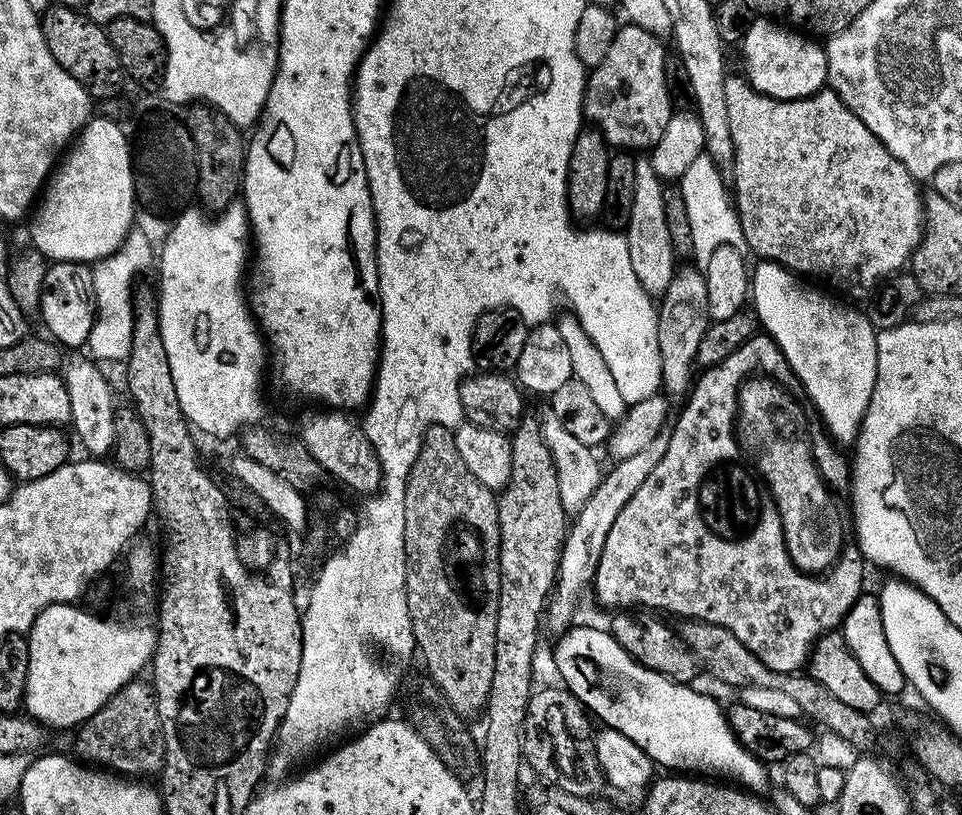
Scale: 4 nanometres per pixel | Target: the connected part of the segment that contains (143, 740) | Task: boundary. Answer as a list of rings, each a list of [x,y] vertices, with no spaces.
[[[137,678],[122,686],[122,690],[115,692],[92,717],[75,729],[75,755],[81,761],[101,769],[113,768],[116,771],[113,773],[127,774],[132,778],[144,778],[140,776],[148,776],[151,772],[156,774],[163,769],[164,731],[160,729],[153,689],[142,681]]]

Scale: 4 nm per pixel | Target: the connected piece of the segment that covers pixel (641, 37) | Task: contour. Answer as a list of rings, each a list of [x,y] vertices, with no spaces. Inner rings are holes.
[[[628,22],[624,25],[617,27],[616,37],[614,43],[610,45],[610,51],[606,53],[606,58],[602,58],[602,62],[596,68],[591,69],[587,73],[586,83],[584,85],[584,116],[589,120],[591,127],[597,128],[600,133],[604,135],[605,142],[608,143],[613,149],[616,150],[637,150],[636,148],[644,148],[650,150],[658,142],[658,138],[662,138],[662,130],[666,130],[666,122],[670,122],[674,105],[672,100],[668,97],[668,80],[664,77],[664,43],[665,41],[659,36],[655,36],[650,30],[644,30],[637,24]]]

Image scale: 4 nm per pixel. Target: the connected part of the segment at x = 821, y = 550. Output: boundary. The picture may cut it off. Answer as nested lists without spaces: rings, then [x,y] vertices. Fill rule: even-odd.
[[[757,374],[740,385],[736,411],[736,438],[740,442],[741,449],[750,457],[759,479],[771,492],[772,501],[778,506],[784,541],[790,558],[796,563],[797,568],[801,568],[804,572],[823,574],[841,557],[840,539],[844,536],[844,528],[840,525],[840,508],[836,505],[837,497],[823,480],[816,465],[811,438],[808,435],[809,417],[804,416],[799,402],[784,388],[786,387],[781,381],[763,374]]]

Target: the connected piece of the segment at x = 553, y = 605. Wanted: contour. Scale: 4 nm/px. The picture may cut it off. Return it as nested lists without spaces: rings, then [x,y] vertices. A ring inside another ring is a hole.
[[[664,427],[654,436],[644,449],[638,454],[630,454],[630,458],[616,460],[613,468],[603,473],[597,490],[587,499],[586,505],[575,513],[575,520],[567,527],[563,550],[560,552],[559,570],[556,573],[556,582],[545,607],[544,624],[555,634],[562,634],[573,625],[572,620],[578,600],[582,592],[593,583],[596,577],[598,560],[605,546],[606,534],[610,534],[610,526],[614,526],[614,518],[622,511],[622,506],[634,498],[634,490],[646,482],[646,477],[662,462],[666,449],[670,447],[671,427]]]

